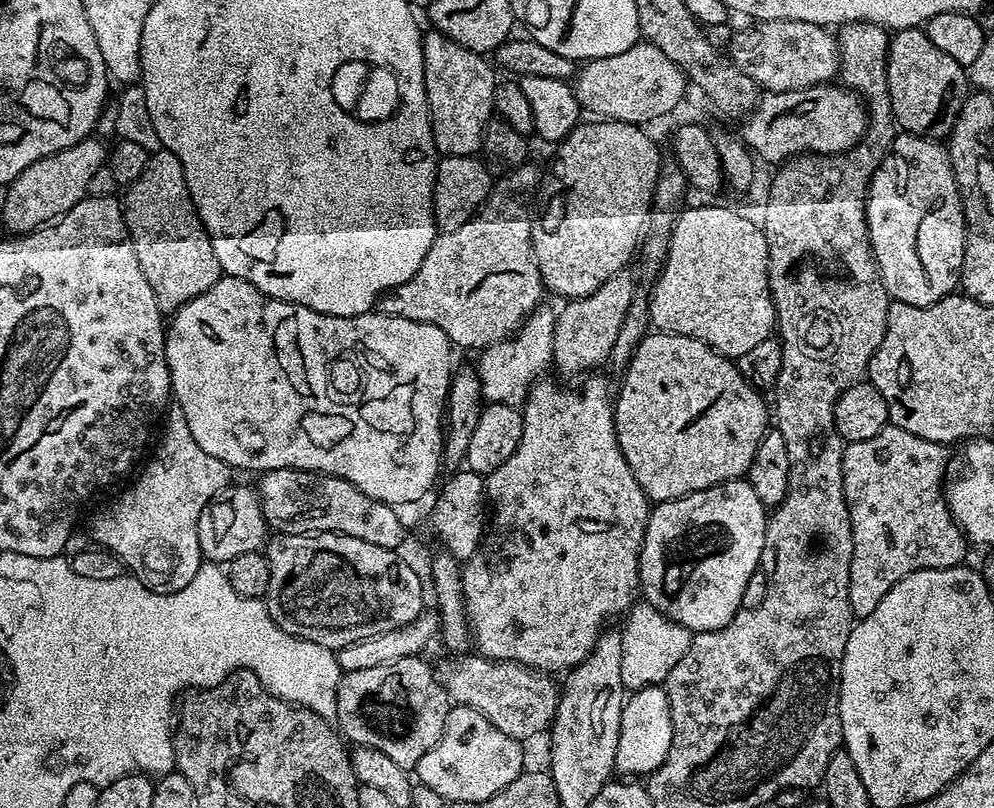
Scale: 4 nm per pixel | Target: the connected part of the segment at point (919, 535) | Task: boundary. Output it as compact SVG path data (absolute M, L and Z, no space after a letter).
M886 426L878 434L874 434L874 438L853 440L845 447L842 454L842 490L846 494L846 506L850 510L850 530L854 538L854 550L850 558L850 586L848 587L850 590L850 610L853 617L859 618L874 614L878 602L882 602L882 598L886 598L886 594L890 594L893 586L902 582L902 578L906 578L918 570L923 568L954 568L965 563L964 555L967 554L968 548L970 549L970 541L964 535L964 531L960 529L956 519L952 517L946 499L946 475L944 476L944 471L948 468L948 452L949 449L945 445L935 444L926 438L918 438L906 430L891 426Z

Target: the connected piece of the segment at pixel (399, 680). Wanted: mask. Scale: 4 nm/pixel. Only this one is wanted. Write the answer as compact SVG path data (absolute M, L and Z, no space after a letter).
M411 656L410 658L398 658L398 662L390 662L382 666L370 666L370 670L354 670L353 672L345 672L341 675L340 685L338 686L338 714L336 715L335 723L338 725L339 731L342 733L345 741L351 742L356 746L370 746L374 750L382 750L382 754L386 754L386 758L398 762L398 766L402 766L406 770L415 769L416 764L422 758L422 754L426 754L426 750L430 750L440 739L444 733L446 726L446 718L448 717L448 710L450 701L446 690L440 685L439 680L436 679L436 674L433 665L427 664L424 658L420 656Z

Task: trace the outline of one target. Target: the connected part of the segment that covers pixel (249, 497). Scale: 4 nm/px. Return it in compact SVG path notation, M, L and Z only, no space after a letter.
M229 483L202 510L202 518L198 518L198 546L201 557L208 562L227 562L238 558L238 554L259 552L269 536L268 521L260 509L257 489L244 484Z

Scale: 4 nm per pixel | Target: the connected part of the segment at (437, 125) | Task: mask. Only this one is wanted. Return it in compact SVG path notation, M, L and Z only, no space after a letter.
M428 30L423 33L424 81L428 116L432 120L434 144L440 156L476 156L484 142L484 127L494 116L494 90L498 77L485 57L466 50L449 36Z

